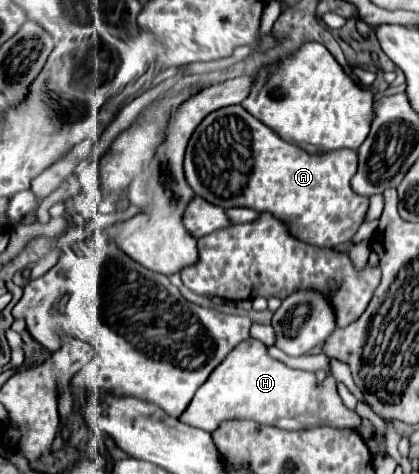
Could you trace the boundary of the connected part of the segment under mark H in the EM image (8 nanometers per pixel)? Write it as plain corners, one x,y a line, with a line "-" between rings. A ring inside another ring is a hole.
256,338
242,340
224,358
224,362
196,390
180,420
212,432
226,418
254,418
256,422
268,422
286,430
304,430
314,426
360,428
360,416
342,404
334,376
326,376
318,382
314,372
296,370
272,358
266,344

